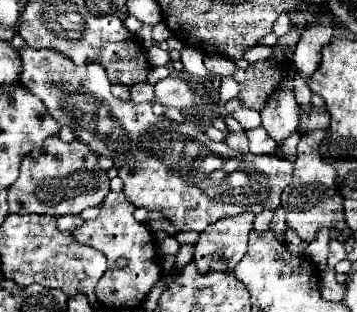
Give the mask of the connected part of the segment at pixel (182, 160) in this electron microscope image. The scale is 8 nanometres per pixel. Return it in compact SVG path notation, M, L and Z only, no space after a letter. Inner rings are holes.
M30 46L20 48L18 54L22 60L22 70L18 78L20 84L30 88L44 102L52 118L60 126L72 128L94 154L112 156L114 166L118 168L118 176L124 180L124 194L136 208L162 212L178 232L184 230L202 232L204 228L208 228L200 234L194 250L194 262L202 274L208 270L220 270L220 272L232 270L244 258L254 214L262 212L264 208L276 210L280 206L282 190L292 182L294 166L286 158L278 158L274 154L252 154L252 152L238 154L232 148L228 148L224 142L210 140L204 134L204 130L194 122L174 122L166 116L156 116L148 102L136 104L132 100L124 102L114 98L114 94L110 92L106 70L100 64L76 66L70 58L66 58L60 52L34 50ZM190 146L192 146L192 162L186 156L186 150Z

